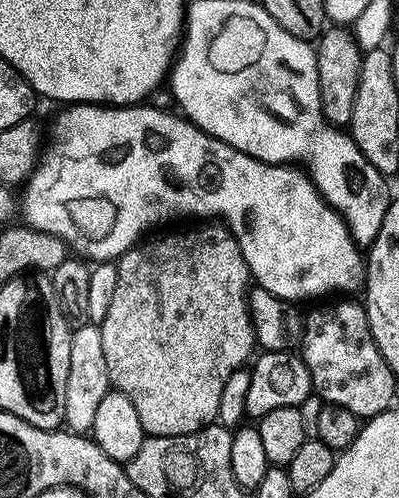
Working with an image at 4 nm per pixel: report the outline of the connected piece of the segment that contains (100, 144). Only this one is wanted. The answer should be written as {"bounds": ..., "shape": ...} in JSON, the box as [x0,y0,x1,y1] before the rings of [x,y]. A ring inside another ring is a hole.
{"bounds":[18,103,366,303],"shape":[[[72,103],[64,109],[52,121],[52,138],[47,138],[42,152],[39,154],[36,168],[29,173],[27,180],[23,182],[24,194],[19,194],[18,209],[23,215],[23,224],[31,229],[42,231],[46,235],[57,237],[64,242],[75,256],[89,262],[101,261],[115,262],[126,250],[131,249],[145,236],[147,229],[155,225],[164,225],[167,221],[176,221],[179,217],[200,217],[196,219],[219,219],[225,227],[232,232],[238,247],[242,251],[242,259],[246,259],[246,267],[254,278],[259,288],[270,291],[282,299],[293,303],[301,303],[307,297],[324,297],[327,293],[332,295],[356,295],[361,292],[366,281],[366,261],[362,256],[361,246],[350,235],[346,223],[334,212],[320,192],[316,190],[316,184],[308,176],[303,168],[295,164],[271,165],[265,161],[254,159],[226,143],[222,143],[216,137],[211,137],[206,131],[202,131],[194,122],[189,121],[183,115],[175,112],[167,113],[164,109],[155,109],[152,103],[137,103],[123,107],[109,107],[104,103]]]}

